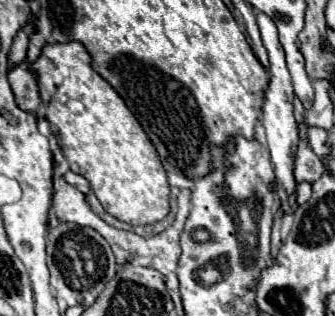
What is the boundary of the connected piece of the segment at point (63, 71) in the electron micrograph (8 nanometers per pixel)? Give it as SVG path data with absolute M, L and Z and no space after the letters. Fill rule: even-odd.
M45 44L41 56L31 64L31 70L37 72L39 96L47 100L45 120L49 122L69 168L89 180L103 208L111 216L133 226L153 224L165 218L169 212L169 182L165 168L121 96L91 68L91 58L83 44ZM69 98L77 98L83 104L83 110L71 112L67 106Z

